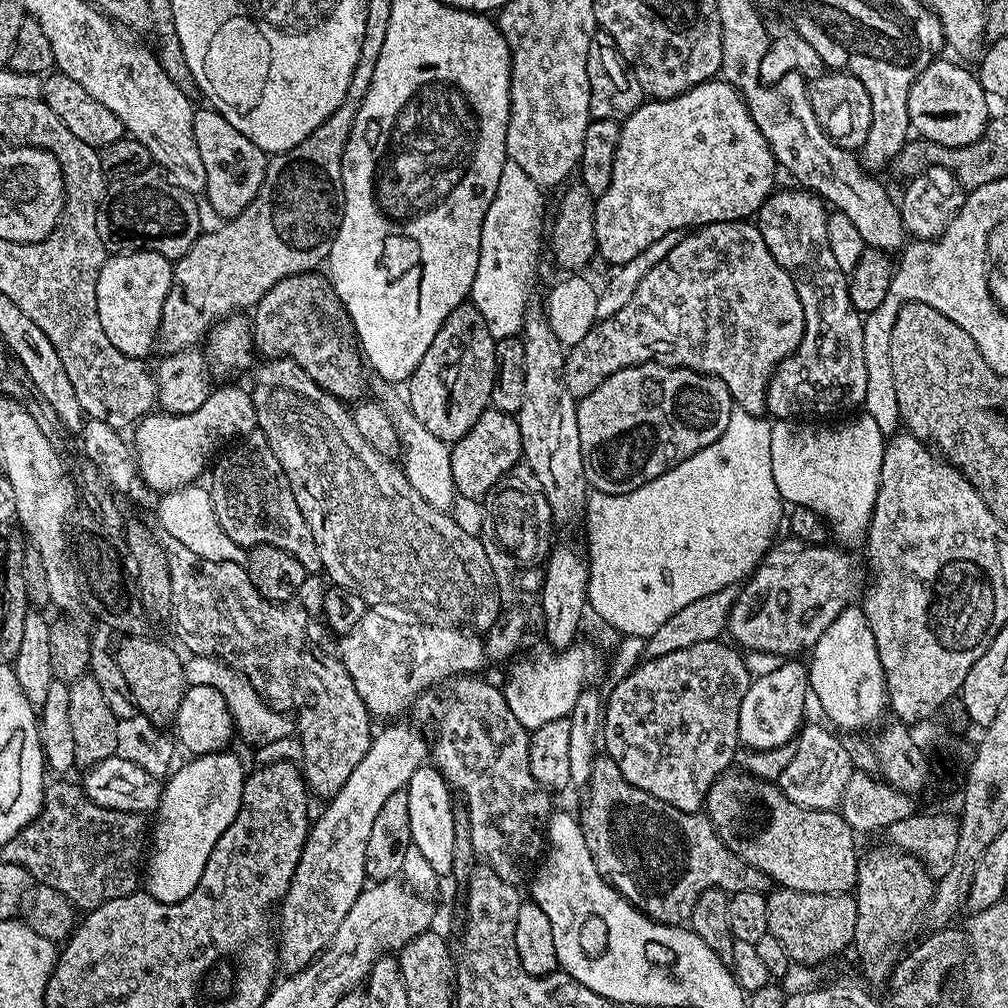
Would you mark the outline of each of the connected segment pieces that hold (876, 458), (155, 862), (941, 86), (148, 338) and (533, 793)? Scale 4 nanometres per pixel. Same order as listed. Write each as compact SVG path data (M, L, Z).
M856 414L853 420L848 420L845 424L836 424L833 428L827 428L827 423L824 422L801 422L799 419L793 418L790 420L776 420L772 424L772 433L770 434L770 462L774 470L774 482L780 491L781 501L787 502L789 505L797 508L809 508L819 514L824 521L830 525L830 532L833 537L836 536L841 545L845 549L853 550L865 543L868 534L868 523L872 521L872 511L874 510L874 502L878 494L878 482L882 474L882 458L884 457L884 449L886 447L886 433L878 430L878 422L874 422L874 418L870 418L867 414Z
M230 751L193 755L189 764L177 767L163 785L160 804L154 811L156 829L150 832L150 851L142 872L143 887L160 904L182 902L198 886L214 842L226 834L226 826L234 822L242 806L246 767Z
M937 58L930 66L926 66L926 70L922 70L922 74L918 74L914 86L910 86L908 122L911 131L927 143L940 144L944 148L961 148L967 144L973 144L988 127L990 119L988 104L990 104L989 97L984 95L980 81L971 71L955 68L950 61Z
M122 252L105 259L98 274L96 301L98 322L106 330L106 338L124 356L144 358L153 351L156 331L160 329L162 306L172 285L173 261L153 252Z
M456 678L451 681L453 684L448 697L436 708L440 717L436 720L436 741L433 739L430 744L430 760L444 776L448 787L464 795L462 806L470 818L470 838L477 859L492 868L498 878L520 886L524 879L527 881L533 875L538 861L546 852L549 793L530 774L529 729L514 718L510 706L506 706L503 691L497 685L495 688L484 680L476 679L480 678Z

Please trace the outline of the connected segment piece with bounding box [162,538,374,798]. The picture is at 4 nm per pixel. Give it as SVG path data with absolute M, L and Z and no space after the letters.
M168 538L163 541L163 547L166 554L166 562L169 564L170 574L170 594L172 595L172 607L170 609L171 619L176 619L176 636L189 648L189 653L192 656L211 656L217 660L222 661L223 664L229 666L240 672L248 679L250 686L254 686L254 690L258 690L258 694L263 700L268 701L273 708L277 710L293 710L294 719L296 721L296 732L300 742L300 756L302 763L302 775L306 781L307 787L313 793L316 792L323 798L331 797L335 792L341 788L346 782L346 778L350 778L350 774L354 774L354 770L358 766L358 762L362 762L362 758L366 758L366 754L372 745L372 737L374 735L373 717L368 711L368 707L362 702L362 698L358 694L358 690L354 690L354 682L350 678L350 674L346 670L346 666L342 663L339 655L334 651L334 640L330 635L329 629L322 626L322 624L314 624L312 620L312 612L306 612L306 608L314 608L314 602L318 600L289 600L285 602L273 602L271 600L264 600L258 594L258 590L250 582L248 577L248 569L245 565L235 564L234 562L214 562L202 558L198 554L194 554L194 550L189 550L187 546L182 546L182 542Z

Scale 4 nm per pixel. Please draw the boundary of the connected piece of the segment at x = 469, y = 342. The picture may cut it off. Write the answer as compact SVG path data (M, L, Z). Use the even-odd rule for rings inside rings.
M471 302L459 304L442 322L430 350L406 381L408 409L442 442L449 446L461 440L491 405L496 378L496 339L486 326L486 318Z

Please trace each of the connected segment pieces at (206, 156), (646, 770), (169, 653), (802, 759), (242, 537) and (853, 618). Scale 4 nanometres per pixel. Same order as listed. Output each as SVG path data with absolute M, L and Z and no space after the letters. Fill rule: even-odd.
M197 107L193 111L192 121L198 154L202 154L202 166L206 166L204 192L208 196L208 204L218 215L224 216L220 218L235 218L258 194L269 157L211 107Z
M717 638L706 642L694 642L694 646L686 646L686 650L674 650L670 654L645 659L643 662L637 663L628 676L615 681L611 685L612 693L606 696L602 717L603 751L618 766L618 770L622 770L626 782L638 786L638 790L646 790L646 794L650 794L654 798L665 800L679 812L699 813L704 808L704 799L708 797L710 786L718 777L733 767L737 751L741 747L738 734L738 710L742 706L742 698L750 683L750 673L745 657L743 655L740 657L741 653L731 643L723 644L722 641L723 639Z
M128 634L117 648L114 655L118 666L122 666L122 675L126 678L126 686L130 686L132 701L136 704L137 713L157 726L168 726L175 721L176 715L186 689L184 679L185 661L168 644L160 640L151 640L145 634Z
M805 723L795 739L794 759L782 770L778 787L784 791L786 798L798 806L807 808L835 809L846 790L846 782L854 771L848 751L844 749L844 740L836 737L835 731L829 730L823 723Z
M252 431L235 446L229 447L211 465L211 472L214 514L222 530L226 530L226 538L230 538L230 542L245 550L259 544L278 546L294 554L294 558L298 558L298 562L302 562L310 574L321 571L314 534L310 534L310 526L306 526L306 518L302 518L302 510L298 510L290 482L278 458L274 458L274 450L270 450L264 432Z
M863 607L844 608L842 614L838 614L830 626L826 626L822 638L818 638L816 645L811 648L810 656L812 661L806 664L808 686L814 700L816 696L821 710L828 715L829 725L837 724L832 726L845 728L848 734L860 734L863 728L875 729L885 719L888 687L878 650L874 646L874 634Z

